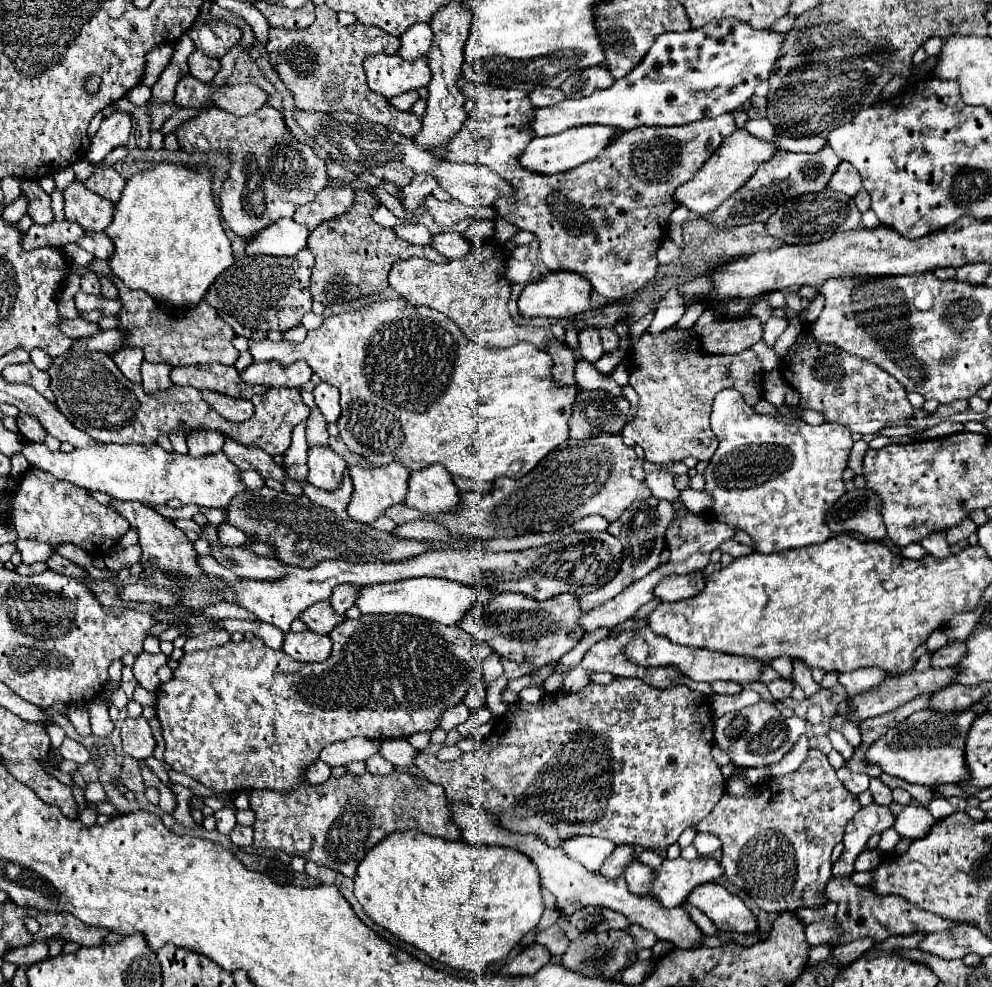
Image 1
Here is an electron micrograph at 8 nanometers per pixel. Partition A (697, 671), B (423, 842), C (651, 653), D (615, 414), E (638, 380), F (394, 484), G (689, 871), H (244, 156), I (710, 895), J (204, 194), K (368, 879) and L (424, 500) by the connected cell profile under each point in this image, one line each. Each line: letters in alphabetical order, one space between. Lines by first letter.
A C
B K
D
E
F
G
H
I
J
L

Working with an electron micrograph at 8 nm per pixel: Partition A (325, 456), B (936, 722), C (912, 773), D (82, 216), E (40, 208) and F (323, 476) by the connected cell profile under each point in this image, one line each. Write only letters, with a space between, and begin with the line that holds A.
A F
B C
D
E

